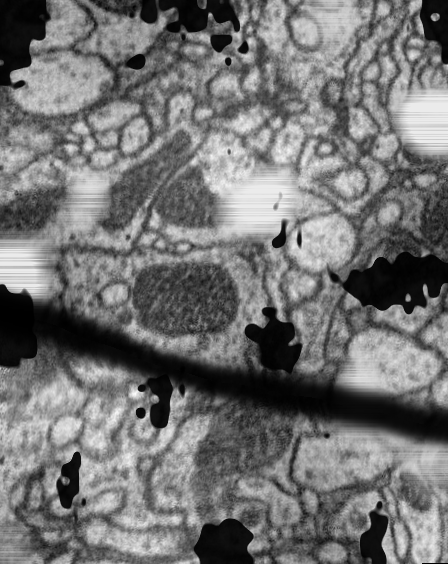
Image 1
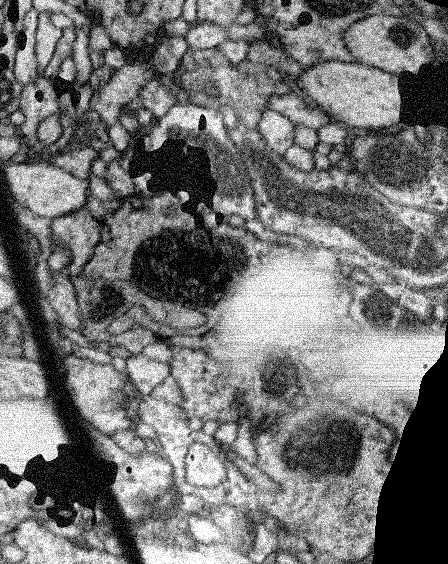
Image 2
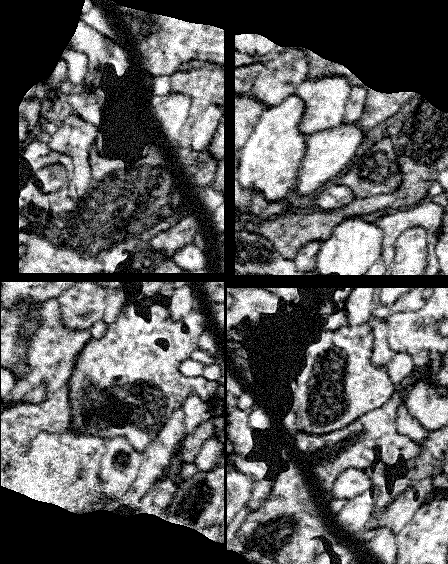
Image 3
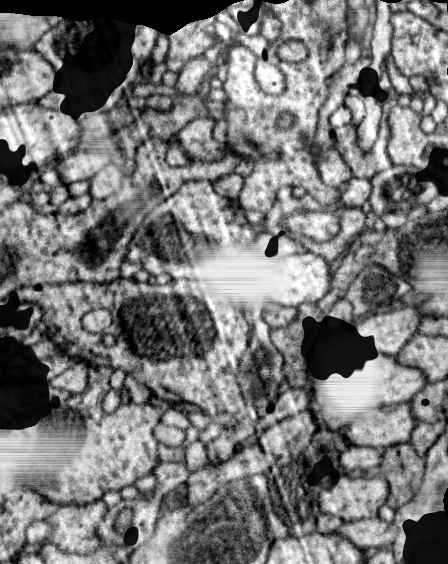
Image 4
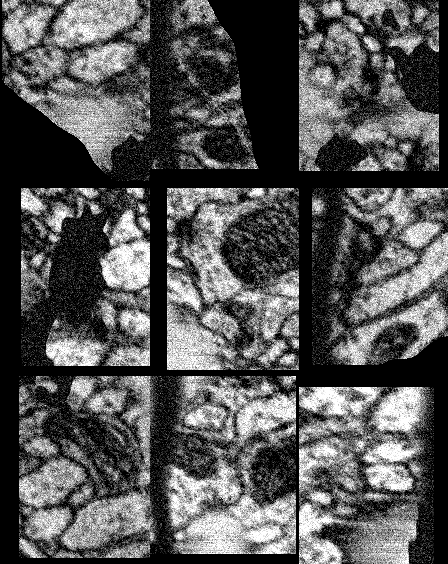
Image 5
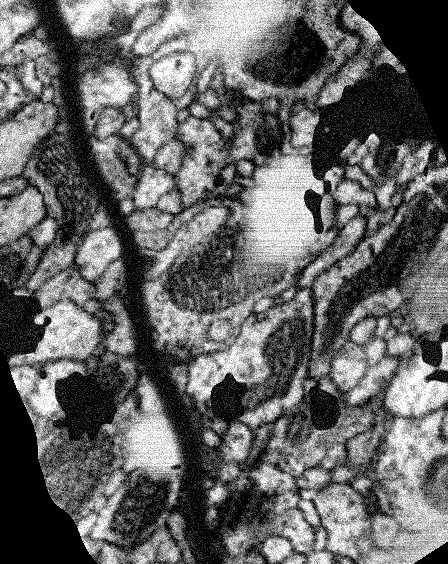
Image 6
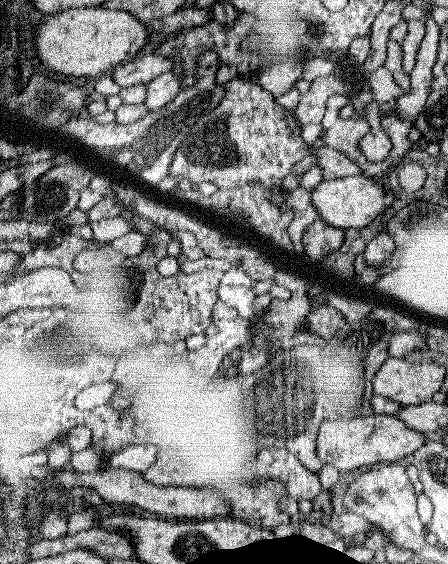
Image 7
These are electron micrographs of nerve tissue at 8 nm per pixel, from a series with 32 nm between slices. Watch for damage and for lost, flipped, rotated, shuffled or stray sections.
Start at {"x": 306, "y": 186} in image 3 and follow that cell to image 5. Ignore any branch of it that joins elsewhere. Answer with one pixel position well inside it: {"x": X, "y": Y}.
{"x": 78, "y": 358}

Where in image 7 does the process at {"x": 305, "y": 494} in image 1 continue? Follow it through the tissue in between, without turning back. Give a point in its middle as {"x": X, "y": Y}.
{"x": 330, "y": 475}

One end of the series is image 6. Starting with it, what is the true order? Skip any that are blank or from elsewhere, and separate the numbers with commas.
6, 2, 5, 7, 1, 4, 3

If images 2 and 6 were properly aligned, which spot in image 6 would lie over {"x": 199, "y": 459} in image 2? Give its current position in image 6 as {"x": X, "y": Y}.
{"x": 170, "y": 83}

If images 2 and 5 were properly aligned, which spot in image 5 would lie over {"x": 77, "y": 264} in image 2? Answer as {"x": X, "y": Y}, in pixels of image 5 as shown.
{"x": 195, "y": 308}

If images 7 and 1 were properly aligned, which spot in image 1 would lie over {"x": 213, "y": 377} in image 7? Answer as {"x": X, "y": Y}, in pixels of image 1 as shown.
{"x": 184, "y": 417}

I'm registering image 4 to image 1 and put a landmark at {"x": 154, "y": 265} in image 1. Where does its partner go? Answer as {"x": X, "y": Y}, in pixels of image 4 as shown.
{"x": 134, "y": 295}

